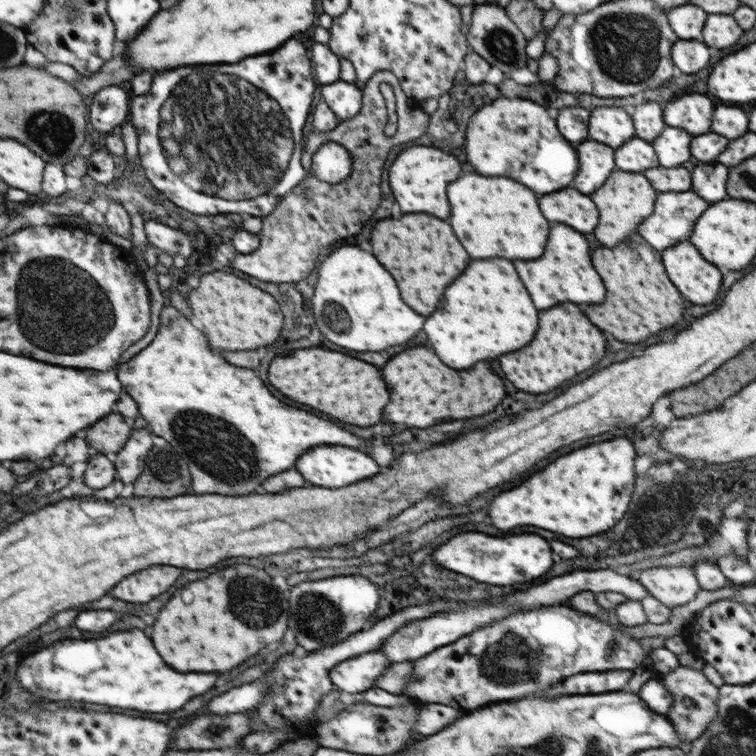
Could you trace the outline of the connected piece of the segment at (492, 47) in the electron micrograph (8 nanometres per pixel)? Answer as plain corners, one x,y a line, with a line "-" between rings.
475,5
472,13
472,23
467,35
467,42
491,66
500,68
506,75
518,68
526,68
529,56
526,52
527,38
518,30
505,8
499,5

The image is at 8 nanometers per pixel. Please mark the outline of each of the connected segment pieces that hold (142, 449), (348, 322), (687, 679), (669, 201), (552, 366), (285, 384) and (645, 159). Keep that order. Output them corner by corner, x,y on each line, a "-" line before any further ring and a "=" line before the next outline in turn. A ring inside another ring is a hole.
149,427
134,430
133,436
126,441
126,450
120,450
120,454
116,454
114,462
118,462
118,474
124,484
134,482
142,474
146,454
152,448
151,433
=
342,246
324,258
326,262
318,270
312,310
320,332
330,342
356,352
380,352
412,340
422,330
424,318
402,302
394,278
372,254
356,246
=
679,665
672,672
663,674
653,671
650,679
662,681
672,693
673,705
666,716
673,722
680,737
680,749
688,754
690,744
700,738
709,729
710,723
717,717
719,688
710,683
702,670
=
692,190
662,192
652,216
638,226
638,234
656,250
674,246
690,238
696,220
702,216
706,206
710,204
=
560,304
550,310
540,312
540,328
534,340
520,352
512,352
500,358
502,370
508,380
524,392
542,394
558,388
562,382
574,378
576,374
592,368
602,360
606,350
606,338
600,328
596,328
574,304
=
322,348
294,350
290,356
276,358
270,364
270,384
300,404
362,428
382,420
384,404
388,404
390,398
388,390
384,390
384,380
376,366
=
634,138
616,150
616,166
626,172
644,172
658,167
658,158
648,142

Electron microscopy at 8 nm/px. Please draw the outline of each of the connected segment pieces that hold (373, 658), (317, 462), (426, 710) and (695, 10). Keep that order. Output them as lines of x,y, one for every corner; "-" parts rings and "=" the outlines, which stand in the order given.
372,650
339,662
330,670
331,683
350,694
375,687
375,680
391,665
381,650
=
318,446
296,460
296,470
316,486
340,488
380,472
378,464
364,452
346,446
=
426,704
419,710
414,725
416,737
427,737
451,725
464,711
444,704
=
686,3
675,6
667,12
672,31
679,39
702,41
702,30
707,19
707,12
699,6

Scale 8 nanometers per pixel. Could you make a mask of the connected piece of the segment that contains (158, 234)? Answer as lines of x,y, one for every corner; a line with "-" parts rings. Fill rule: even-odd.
150,219
145,222
145,233
152,246
162,252
168,252
172,256
181,253
185,259
192,254
192,244
181,228
174,229
157,219

